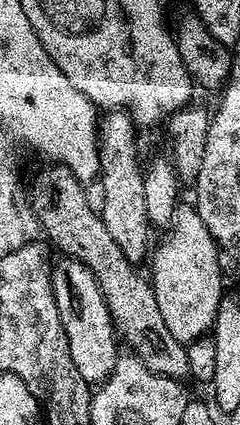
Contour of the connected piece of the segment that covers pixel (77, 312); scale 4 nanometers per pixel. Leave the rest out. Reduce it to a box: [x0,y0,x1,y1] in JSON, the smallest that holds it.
[51,257,121,385]

